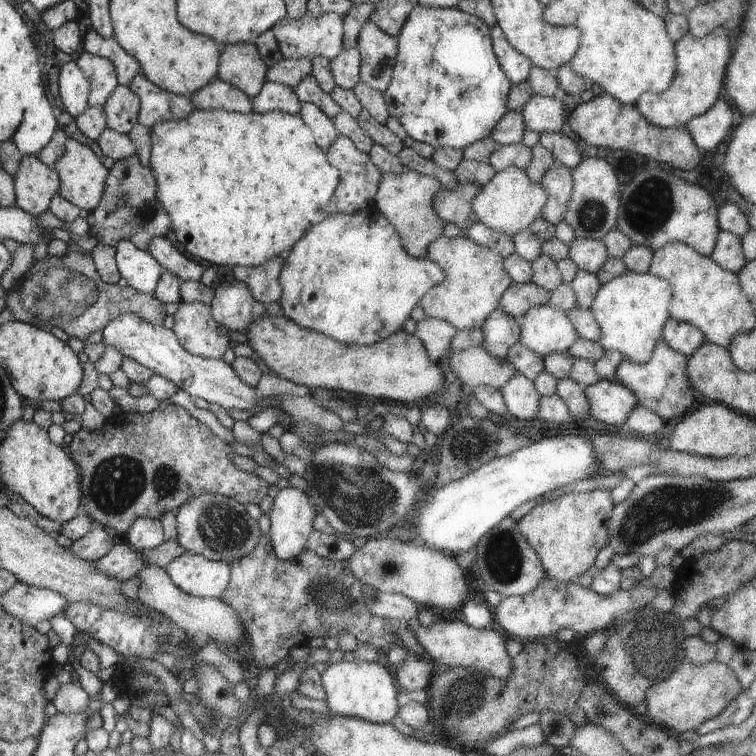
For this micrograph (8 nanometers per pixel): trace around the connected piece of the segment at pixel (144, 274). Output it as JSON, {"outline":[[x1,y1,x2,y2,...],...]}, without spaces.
{"outline":[[128,240,118,242,115,248,117,268,128,287,153,294,165,273,162,264,150,252,136,247]]}

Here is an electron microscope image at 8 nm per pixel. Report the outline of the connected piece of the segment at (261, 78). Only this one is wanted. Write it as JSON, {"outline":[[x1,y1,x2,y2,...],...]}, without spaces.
{"outline":[[253,43,222,47,218,79,242,90,247,96,260,94,266,84,267,70]]}

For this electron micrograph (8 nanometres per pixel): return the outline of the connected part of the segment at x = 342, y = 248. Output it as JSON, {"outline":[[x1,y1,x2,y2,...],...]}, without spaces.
{"outline":[[369,207,354,214,328,216,300,238,283,266,283,298,279,304,284,317,304,329,318,331,337,342,367,346,402,331,404,322,428,290,446,280,447,274,438,263,411,255,387,216,380,214,375,207]]}

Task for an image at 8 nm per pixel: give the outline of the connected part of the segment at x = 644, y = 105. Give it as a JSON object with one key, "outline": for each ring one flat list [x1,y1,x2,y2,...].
{"outline":[[719,28,708,32,706,37,695,38,689,33,682,36,682,40,676,43,678,56,678,70,672,86,664,92,644,93,635,106,655,126,663,128,682,128,688,126,691,120,700,117,712,110,712,106,719,101,718,96,722,92,722,82,726,82,728,67,734,55,730,48,728,32]]}

